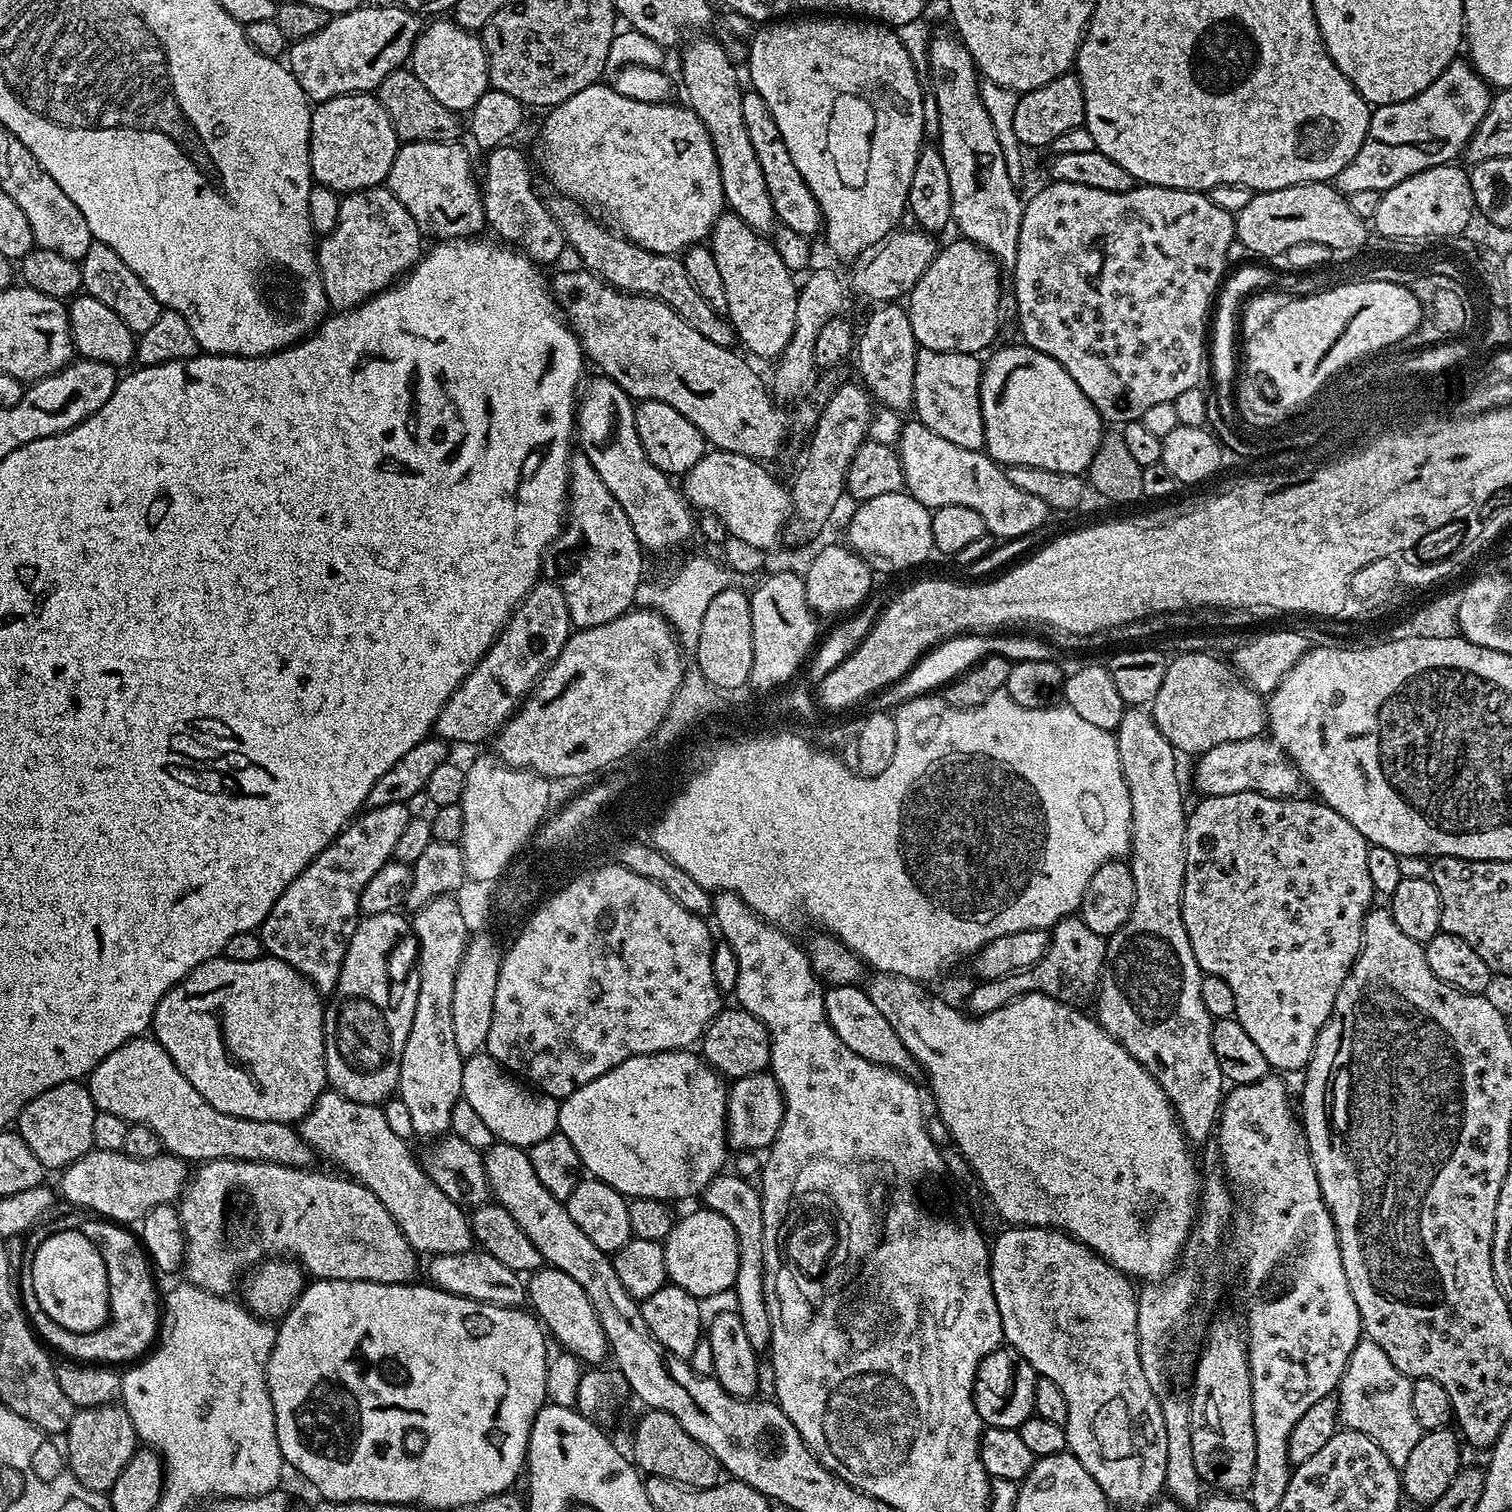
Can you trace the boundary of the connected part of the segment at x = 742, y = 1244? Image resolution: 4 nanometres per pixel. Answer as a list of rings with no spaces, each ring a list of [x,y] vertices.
[[[721,1174],[714,1177],[704,1187],[702,1193],[703,1207],[714,1210],[734,1226],[734,1234],[738,1234],[738,1278],[734,1289],[736,1304],[734,1311],[742,1318],[742,1326],[746,1330],[746,1339],[754,1346],[757,1354],[763,1353],[771,1345],[770,1314],[766,1310],[766,1294],[764,1293],[764,1247],[762,1246],[762,1202],[755,1183],[743,1180],[740,1176]]]

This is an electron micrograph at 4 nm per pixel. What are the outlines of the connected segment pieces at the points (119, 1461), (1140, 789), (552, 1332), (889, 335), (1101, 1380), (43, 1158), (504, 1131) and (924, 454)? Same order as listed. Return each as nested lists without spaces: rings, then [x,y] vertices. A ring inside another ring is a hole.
[[[119,1403],[103,1404],[97,1408],[81,1408],[74,1414],[66,1433],[68,1467],[86,1486],[95,1492],[111,1493],[118,1474],[126,1470],[130,1458],[138,1450],[138,1437],[130,1414]]]
[[[1132,706],[1125,711],[1122,722],[1114,733],[1114,742],[1118,746],[1118,758],[1122,762],[1122,775],[1124,775],[1128,783],[1128,793],[1132,803],[1130,867],[1136,879],[1136,897],[1134,898],[1134,906],[1128,921],[1113,936],[1107,937],[1106,967],[1100,977],[1100,987],[1094,997],[1094,1005],[1096,1004],[1094,1016],[1106,1030],[1106,1034],[1110,1034],[1119,1042],[1156,1079],[1158,1086],[1162,1086],[1162,1090],[1168,1095],[1168,1100],[1176,1110],[1176,1119],[1180,1121],[1180,1127],[1183,1128],[1185,1136],[1188,1137],[1193,1145],[1196,1145],[1202,1143],[1211,1132],[1213,1135],[1214,1125],[1217,1123],[1226,1095],[1226,1081],[1222,1070],[1218,1066],[1218,1058],[1214,1056],[1214,1042],[1212,1041],[1214,1017],[1208,1013],[1206,1002],[1202,1000],[1202,973],[1198,962],[1194,958],[1194,950],[1190,946],[1190,938],[1186,934],[1186,926],[1184,925],[1182,910],[1180,909],[1182,894],[1184,893],[1184,875],[1186,874],[1186,850],[1184,849],[1184,843],[1188,833],[1188,818],[1186,807],[1184,808],[1184,796],[1180,793],[1180,776],[1176,773],[1178,753],[1172,747],[1172,743],[1162,734],[1162,730],[1158,730],[1151,711],[1145,710],[1140,706]]]
[[[545,1266],[531,1273],[526,1285],[531,1311],[538,1317],[547,1335],[551,1339],[553,1336],[568,1351],[565,1353],[569,1357],[579,1360],[584,1366],[600,1366],[609,1359],[608,1339],[598,1322],[598,1314],[594,1314],[594,1306],[590,1298],[586,1298],[586,1290],[582,1290],[570,1274],[562,1274],[562,1270]]]
[[[884,302],[868,316],[864,329],[859,329],[854,344],[854,361],[860,371],[859,383],[868,389],[868,395],[877,405],[892,412],[904,412],[913,407],[914,362],[918,345],[914,338],[914,326],[910,326],[907,307],[896,302]]]
[[[1008,1226],[1005,1232],[1000,1232],[990,1244],[990,1255],[988,1258],[988,1269],[990,1270],[990,1282],[994,1286],[994,1298],[998,1302],[998,1318],[1002,1318],[1002,1330],[1004,1331],[1004,1340],[1007,1347],[1013,1348],[1018,1354],[1022,1354],[1022,1358],[1026,1358],[1026,1362],[1030,1362],[1030,1366],[1034,1366],[1037,1377],[1054,1382],[1054,1386],[1058,1386],[1058,1390],[1062,1390],[1062,1398],[1066,1398],[1066,1422],[1064,1423],[1064,1433],[1066,1434],[1066,1442],[1068,1443],[1067,1451],[1071,1452],[1074,1458],[1078,1458],[1078,1462],[1082,1462],[1082,1466],[1086,1466],[1086,1470],[1090,1470],[1090,1478],[1094,1478],[1094,1482],[1098,1482],[1098,1486],[1102,1486],[1102,1490],[1106,1494],[1106,1498],[1113,1504],[1125,1504],[1128,1508],[1140,1508],[1151,1505],[1165,1491],[1166,1478],[1166,1422],[1163,1421],[1163,1412],[1160,1409],[1160,1397],[1156,1395],[1156,1390],[1152,1389],[1150,1382],[1146,1380],[1143,1374],[1142,1362],[1139,1360],[1139,1342],[1138,1342],[1138,1310],[1136,1309],[1137,1289],[1132,1288],[1133,1281],[1124,1273],[1116,1269],[1113,1264],[1103,1260],[1097,1252],[1090,1250],[1082,1242],[1078,1242],[1074,1237],[1069,1236],[1067,1232],[1060,1232],[1056,1228],[1035,1228],[1034,1226]]]
[[[71,1080],[54,1086],[31,1100],[20,1111],[18,1131],[26,1146],[34,1150],[38,1162],[42,1162],[45,1169],[63,1170],[78,1158],[93,1151],[94,1118],[97,1111],[96,1103],[90,1098],[87,1087]]]
[[[484,1050],[465,1059],[462,1070],[462,1098],[470,1102],[470,1106],[474,1106],[482,1122],[490,1126],[493,1137],[501,1144],[512,1144],[516,1148],[527,1150],[542,1142],[542,1138],[550,1138],[560,1126],[560,1105],[557,1097],[547,1096],[542,1091],[525,1086],[515,1075],[501,1068],[500,1063]]]
[[[912,418],[900,432],[900,441],[894,447],[902,462],[904,488],[922,506],[935,510],[942,506],[966,506],[978,510],[988,532],[1001,541],[1011,541],[1019,536],[1035,533],[1048,520],[1050,509],[1042,498],[1026,494],[1010,482],[1007,471],[997,464],[987,451],[962,450],[946,438],[934,434],[921,420]]]

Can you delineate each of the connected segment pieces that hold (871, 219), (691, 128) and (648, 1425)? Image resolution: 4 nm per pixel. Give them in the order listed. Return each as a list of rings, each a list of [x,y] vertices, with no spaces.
[[[824,14],[819,18],[784,18],[757,28],[756,37],[747,45],[751,87],[770,106],[774,126],[778,126],[798,174],[818,202],[822,236],[828,239],[829,250],[840,260],[855,261],[871,253],[906,216],[914,162],[926,144],[926,92],[920,89],[918,65],[906,54],[899,31],[867,18]]]
[[[604,82],[586,86],[586,90],[578,90],[578,94],[574,94],[574,98],[566,98],[566,102],[557,104],[545,115],[548,117],[545,118],[544,125],[540,128],[540,164],[544,167],[549,182],[556,187],[555,191],[559,195],[568,196],[577,204],[582,204],[585,208],[595,210],[597,213],[605,212],[609,216],[607,219],[619,229],[623,236],[638,246],[642,246],[654,254],[680,256],[691,246],[699,245],[711,237],[714,222],[719,218],[721,212],[725,211],[726,205],[722,194],[722,178],[718,170],[718,158],[714,154],[714,146],[710,142],[710,134],[706,130],[706,126],[702,126],[698,114],[694,114],[691,108],[683,103],[680,103],[681,105],[672,103],[634,102],[634,98],[622,98],[622,94],[618,94],[615,88]]]
[[[648,1410],[636,1424],[632,1432],[631,1459],[637,1469],[648,1476],[670,1478],[674,1482],[684,1484],[687,1488],[712,1488],[721,1483],[722,1469],[720,1463],[702,1446],[702,1442],[694,1442],[682,1426],[678,1426],[678,1418],[670,1418],[662,1410]]]

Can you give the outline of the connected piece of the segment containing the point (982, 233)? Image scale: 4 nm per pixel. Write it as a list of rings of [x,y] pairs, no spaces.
[[[933,35],[928,41],[928,76],[932,79],[930,95],[935,98],[940,119],[940,135],[938,147],[942,154],[942,162],[946,162],[946,174],[950,174],[950,206],[952,207],[952,224],[963,239],[982,246],[996,259],[1001,269],[1011,270],[1016,267],[1018,254],[1018,230],[1022,230],[1022,214],[1025,201],[1020,200],[1016,188],[1012,185],[1013,173],[1006,166],[1006,158],[1002,154],[1002,146],[998,142],[998,134],[994,130],[994,122],[990,122],[990,114],[986,114],[986,106],[980,97],[980,84],[976,64],[971,54],[960,43],[955,35]]]

